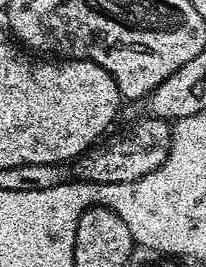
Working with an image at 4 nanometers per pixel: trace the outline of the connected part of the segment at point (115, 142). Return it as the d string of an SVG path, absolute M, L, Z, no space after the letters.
M144 119L135 121L126 132L118 136L110 135L104 142L88 148L82 156L78 156L75 161L76 179L86 184L122 184L135 182L159 170L159 166L163 166L169 157L173 130L168 120Z

